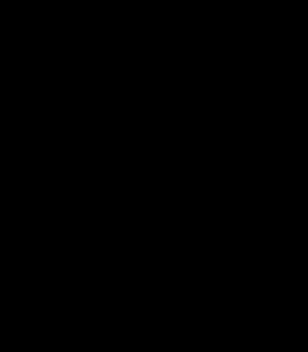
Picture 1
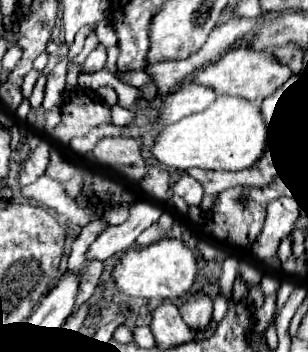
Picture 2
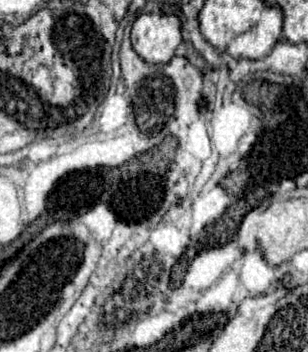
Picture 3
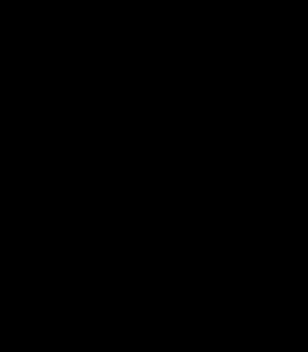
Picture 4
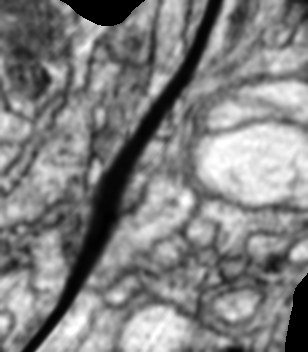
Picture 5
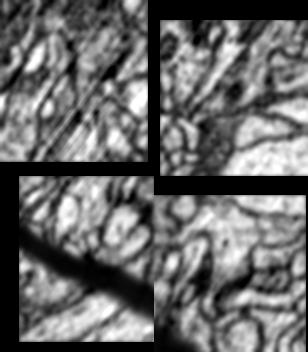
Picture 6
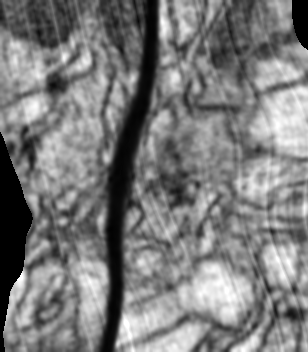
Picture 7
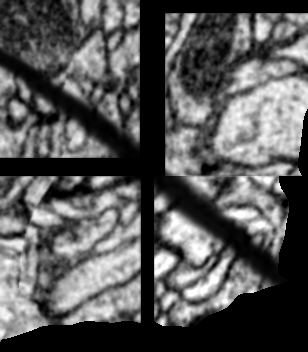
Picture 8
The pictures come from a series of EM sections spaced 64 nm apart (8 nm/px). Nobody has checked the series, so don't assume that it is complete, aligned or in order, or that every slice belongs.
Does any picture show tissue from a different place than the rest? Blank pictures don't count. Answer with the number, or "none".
3

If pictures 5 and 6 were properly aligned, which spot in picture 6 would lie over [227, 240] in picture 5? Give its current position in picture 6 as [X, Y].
[226, 253]

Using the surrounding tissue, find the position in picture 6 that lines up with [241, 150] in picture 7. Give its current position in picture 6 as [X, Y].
[218, 202]

